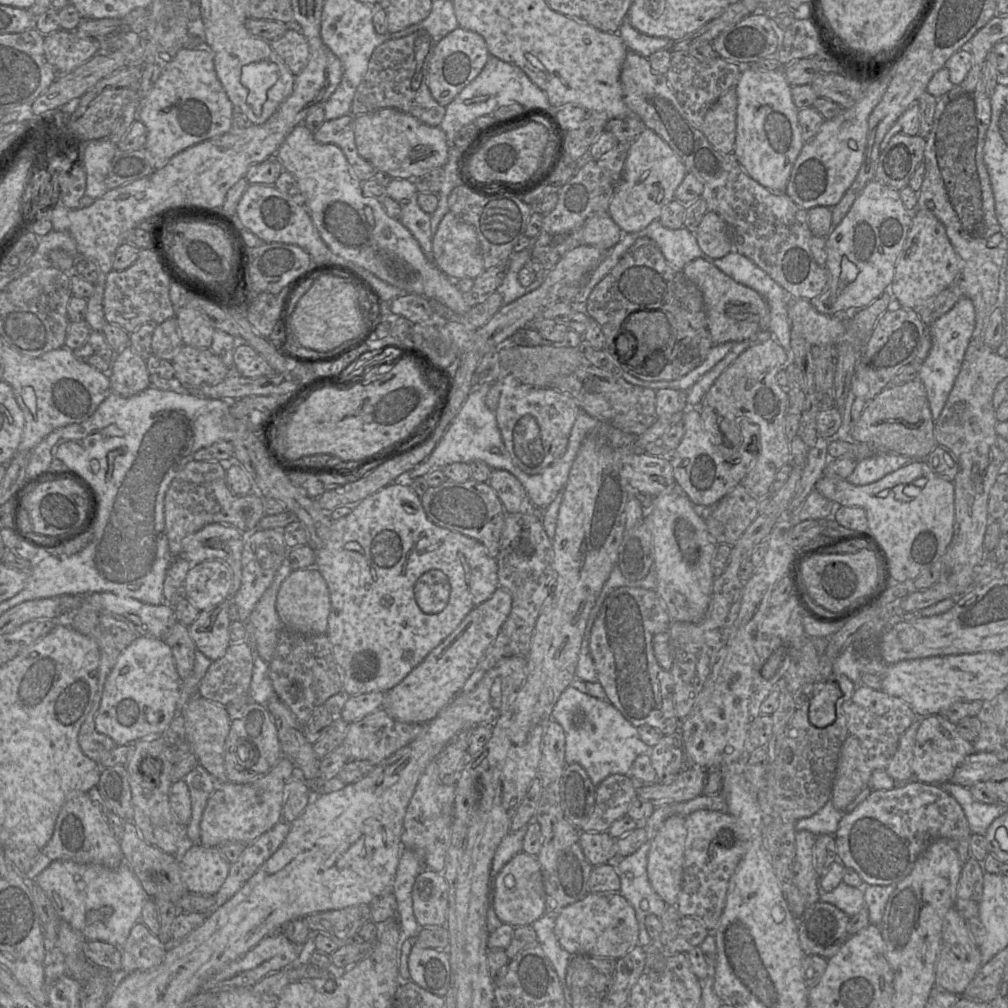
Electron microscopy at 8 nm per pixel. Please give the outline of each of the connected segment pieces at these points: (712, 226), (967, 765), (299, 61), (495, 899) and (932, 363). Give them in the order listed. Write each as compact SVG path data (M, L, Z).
M706 212L695 235L700 249L711 258L720 259L734 250L728 226L716 212Z
M975 752L956 768L950 782L970 788L977 782L989 780L1001 763L993 753Z
M287 29L282 36L272 40L270 45L294 76L300 74L306 67L309 45L301 32Z
M525 852L516 854L490 881L492 907L503 924L513 927L531 925L545 914L546 893L541 865L537 856Z
M963 296L951 310L928 327L932 347L921 365L918 379L925 386L934 423L938 420L960 372L966 349L975 328L975 318L973 302L968 297Z

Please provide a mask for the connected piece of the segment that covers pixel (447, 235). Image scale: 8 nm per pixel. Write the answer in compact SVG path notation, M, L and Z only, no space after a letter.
M449 211L432 237L434 264L451 280L475 279L483 271L477 232Z

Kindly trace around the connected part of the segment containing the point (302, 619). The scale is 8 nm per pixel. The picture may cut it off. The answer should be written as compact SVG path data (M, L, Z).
M315 566L292 570L282 582L277 594L276 611L282 627L302 635L326 634L330 609L328 586Z

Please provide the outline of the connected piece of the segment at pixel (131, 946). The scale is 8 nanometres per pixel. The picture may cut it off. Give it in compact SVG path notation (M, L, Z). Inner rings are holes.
M139 921L131 929L122 948L122 974L159 966L168 947Z

